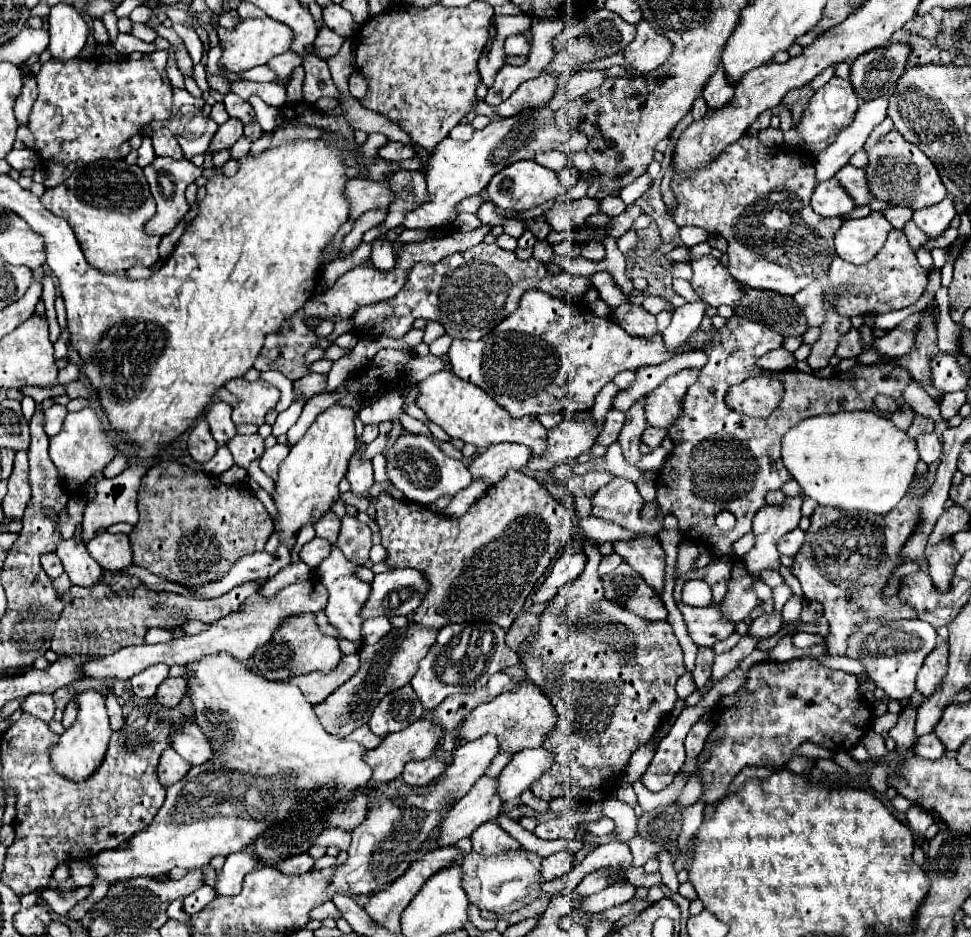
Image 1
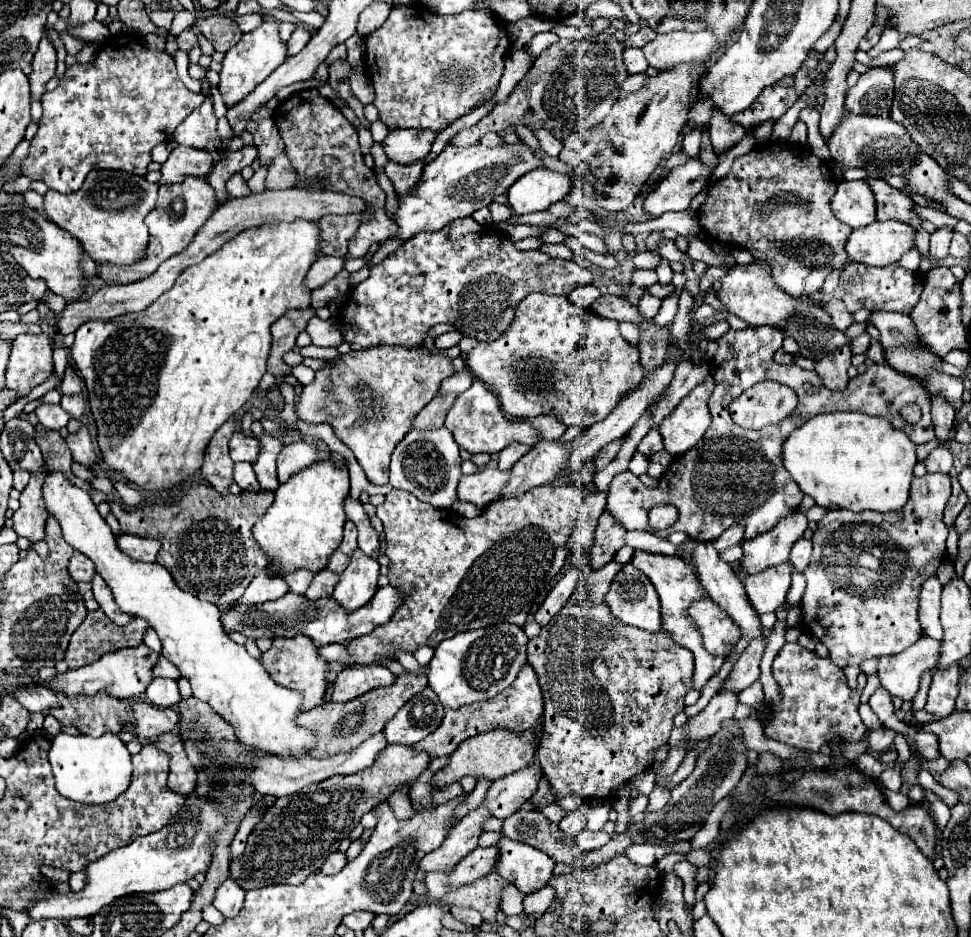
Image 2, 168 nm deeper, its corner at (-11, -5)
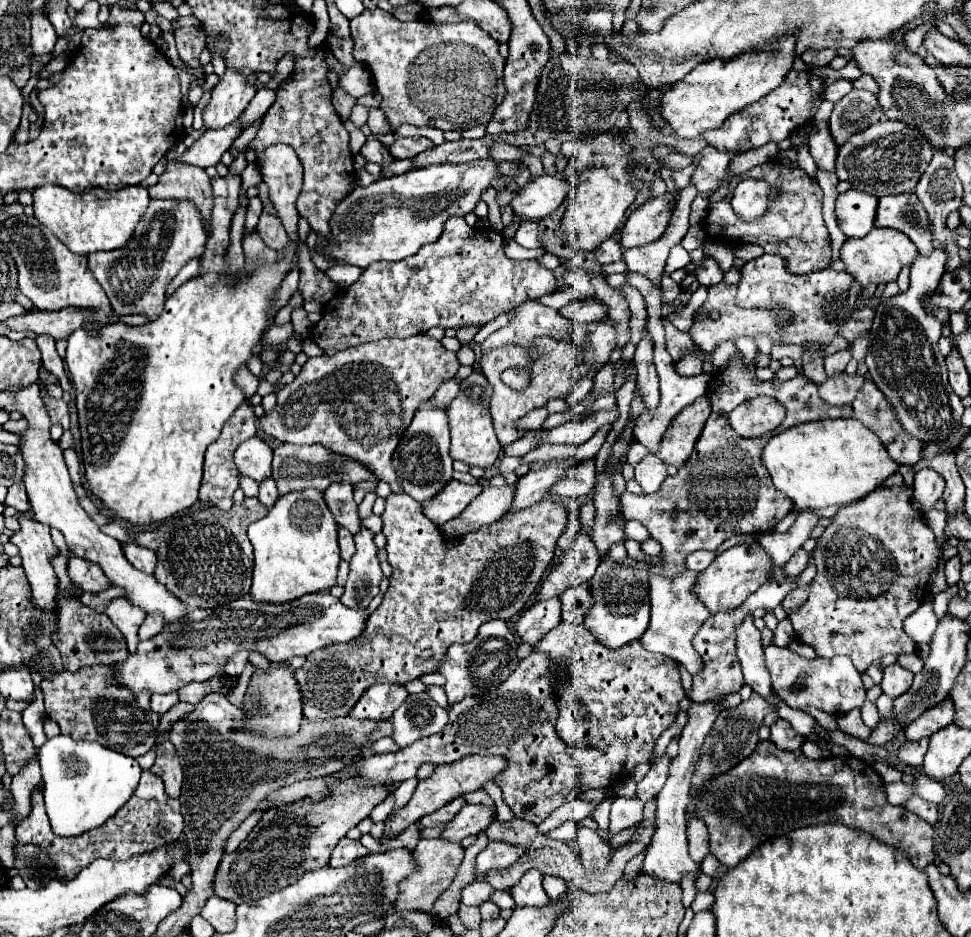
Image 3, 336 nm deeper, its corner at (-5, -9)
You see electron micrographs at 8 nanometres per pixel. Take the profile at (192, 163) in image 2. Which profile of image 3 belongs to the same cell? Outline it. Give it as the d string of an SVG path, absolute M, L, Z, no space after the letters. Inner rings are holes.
M169 160L167 170L159 176L159 182L147 190L151 198L191 200L201 210L207 228L207 218L211 214L211 184L203 168L179 160Z

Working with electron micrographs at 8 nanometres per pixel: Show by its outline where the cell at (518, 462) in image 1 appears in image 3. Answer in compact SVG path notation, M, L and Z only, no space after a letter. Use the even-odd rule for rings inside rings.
M451 480L441 494L437 494L431 502L423 504L423 512L429 520L433 520L437 526L445 524L447 520L459 516L465 506L481 494L481 484L463 484L457 480Z

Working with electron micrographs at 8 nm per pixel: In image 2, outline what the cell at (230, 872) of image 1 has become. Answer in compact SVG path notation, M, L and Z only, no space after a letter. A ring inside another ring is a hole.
M227 878L219 888L217 894L213 898L213 906L225 916L225 918L235 918L239 914L239 910L243 908L243 896L245 890L241 890L237 886L237 882L233 882L231 878Z

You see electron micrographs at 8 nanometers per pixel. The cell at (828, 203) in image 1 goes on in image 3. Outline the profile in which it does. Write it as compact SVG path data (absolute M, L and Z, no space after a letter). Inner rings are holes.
M847 190L839 194L835 204L835 218L839 228L849 238L863 238L871 232L877 210L877 198L861 190Z

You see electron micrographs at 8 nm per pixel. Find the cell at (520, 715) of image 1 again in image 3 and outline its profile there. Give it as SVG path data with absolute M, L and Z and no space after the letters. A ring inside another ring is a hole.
M469 754L467 758L461 758L459 762L451 762L451 764L441 764L435 766L435 772L425 778L419 780L417 790L413 794L413 798L409 800L409 804L405 808L401 808L399 812L395 812L393 816L387 818L385 822L385 836L393 838L399 832L403 832L409 824L417 822L419 818L423 818L425 814L431 814L433 810L441 808L443 804L451 802L453 798L465 794L465 792L475 792L479 788L483 788L483 784L493 782L497 774L501 774L507 768L507 758L499 758L499 756L479 756L479 754Z

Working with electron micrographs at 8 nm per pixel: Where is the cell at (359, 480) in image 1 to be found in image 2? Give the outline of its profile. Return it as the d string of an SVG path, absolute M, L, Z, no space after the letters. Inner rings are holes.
M379 345L361 352L347 352L339 354L337 358L329 360L325 368L315 372L315 380L303 386L299 402L297 402L297 418L307 424L321 424L327 422L335 436L353 450L357 462L365 470L369 482L373 484L387 484L389 482L389 460L395 446L405 438L409 432L415 416L423 410L423 406L439 392L439 386L445 378L453 374L451 358L445 352L429 352L425 346L421 348L405 348L405 346Z

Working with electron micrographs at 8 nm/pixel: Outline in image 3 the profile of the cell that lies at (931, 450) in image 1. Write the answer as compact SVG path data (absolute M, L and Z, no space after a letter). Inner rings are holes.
M923 468L915 474L915 492L913 492L913 504L921 512L927 512L941 496L945 490L943 476L931 468Z

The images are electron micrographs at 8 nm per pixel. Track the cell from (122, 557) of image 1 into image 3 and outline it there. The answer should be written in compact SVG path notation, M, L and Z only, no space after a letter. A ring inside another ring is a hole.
M123 544L123 552L125 552L125 558L137 570L143 570L147 574L153 574L155 564L157 564L157 556L155 556L153 550L149 550L145 546L139 546L139 544Z

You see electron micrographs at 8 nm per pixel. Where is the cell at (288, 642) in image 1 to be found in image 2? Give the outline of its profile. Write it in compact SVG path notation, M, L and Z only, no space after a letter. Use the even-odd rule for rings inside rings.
M305 636L275 638L269 652L265 652L261 656L261 664L277 684L303 694L301 712L311 710L311 708L315 708L315 706L319 706L323 702L323 694L327 690L327 680L325 680L327 662L323 658L319 658L317 646L313 642L309 642L309 638L305 638Z

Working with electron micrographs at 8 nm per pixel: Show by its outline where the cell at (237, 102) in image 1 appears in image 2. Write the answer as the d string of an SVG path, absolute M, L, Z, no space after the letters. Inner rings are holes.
M271 118L259 122L259 130L253 134L255 148L259 152L261 166L271 166L277 154L285 152L285 142L279 136L279 130L273 126Z

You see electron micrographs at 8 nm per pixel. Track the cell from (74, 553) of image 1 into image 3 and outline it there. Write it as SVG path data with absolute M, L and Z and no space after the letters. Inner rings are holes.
M113 598L107 606L105 606L105 614L109 616L109 620L121 630L121 634L127 640L129 652L135 652L139 638L137 638L137 630L141 626L141 622L145 620L143 610L139 610L137 606L131 606L125 598Z

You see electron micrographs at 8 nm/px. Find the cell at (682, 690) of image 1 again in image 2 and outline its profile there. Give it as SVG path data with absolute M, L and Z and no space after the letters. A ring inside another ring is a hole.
M635 550L633 555L633 566L639 568L641 572L645 572L645 576L653 582L659 600L661 600L661 630L667 632L671 636L671 640L675 644L681 644L683 648L691 650L693 658L695 658L695 676L693 676L693 688L701 690L709 678L713 678L725 660L721 656L713 656L703 648L703 638L701 632L697 628L697 624L693 622L693 618L689 616L687 608L691 606L693 600L699 600L703 596L703 586L701 580L697 576L697 572L693 572L691 562L679 558L679 556L663 556L663 554L649 554L647 551Z

